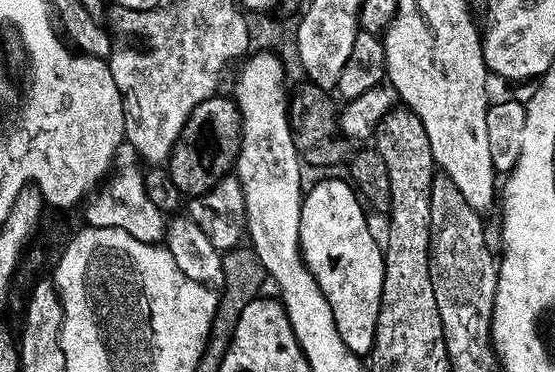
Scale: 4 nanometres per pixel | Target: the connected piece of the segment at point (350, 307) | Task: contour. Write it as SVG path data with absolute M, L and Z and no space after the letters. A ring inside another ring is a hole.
M349 180L318 181L302 198L298 239L302 259L332 307L340 339L359 355L369 354L374 342L384 279L384 253L374 242L365 212Z

